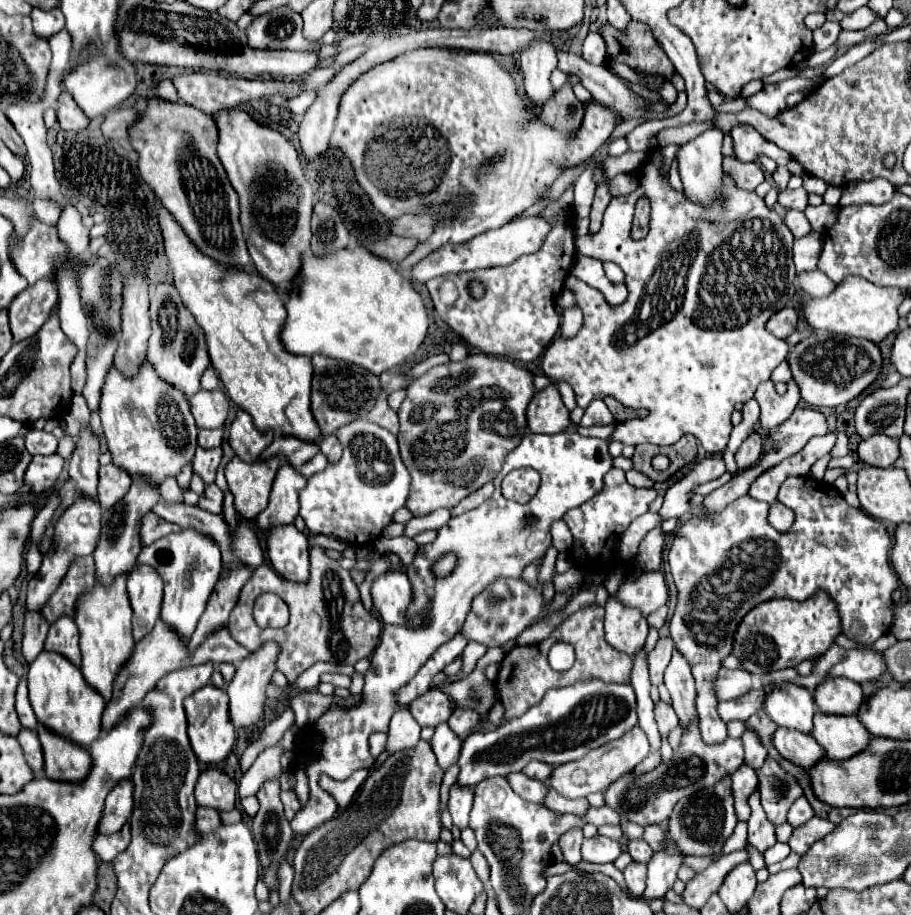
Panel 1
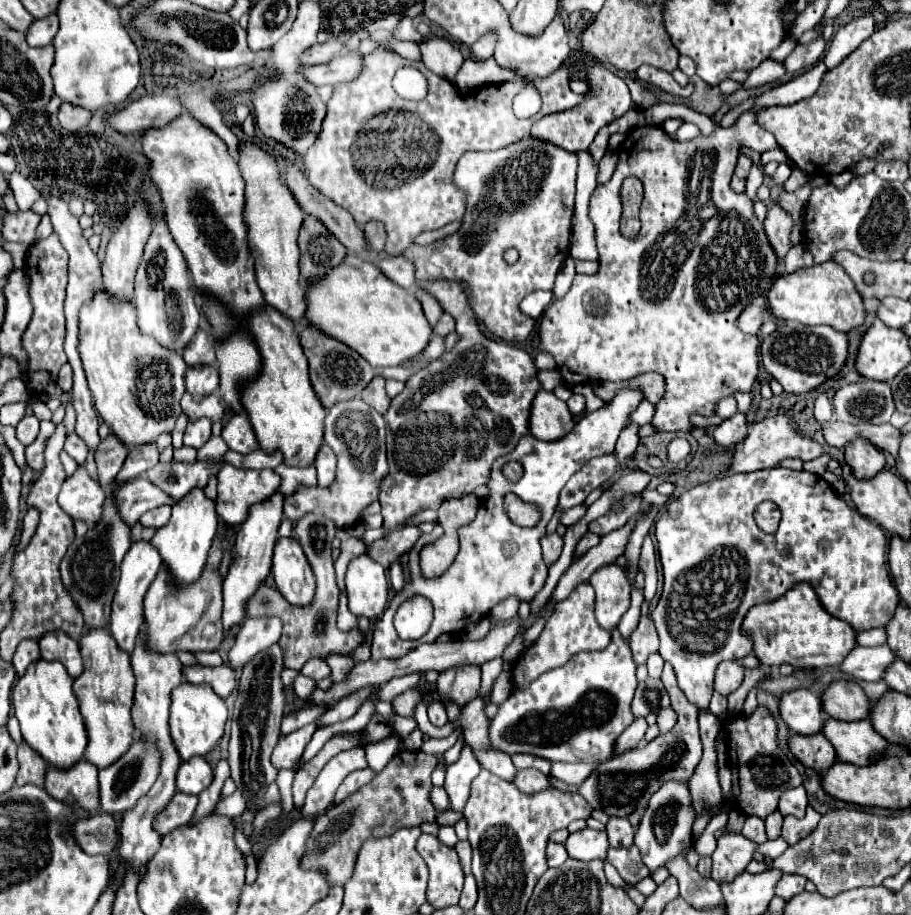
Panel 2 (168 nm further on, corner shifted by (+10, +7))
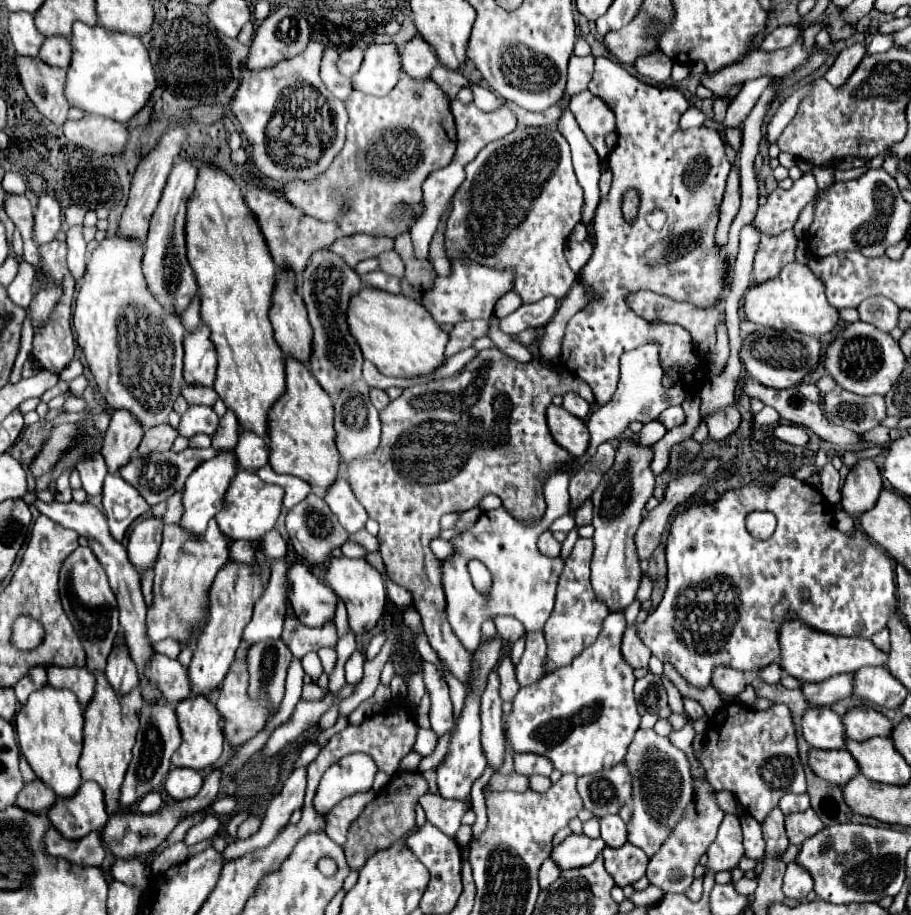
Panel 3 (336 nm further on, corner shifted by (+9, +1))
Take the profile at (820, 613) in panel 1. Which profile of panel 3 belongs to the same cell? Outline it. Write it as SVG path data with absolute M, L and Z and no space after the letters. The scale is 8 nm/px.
M786 620L778 630L780 640L780 668L798 678L800 682L822 682L830 676L856 672L864 666L884 666L888 654L878 650L872 640L866 638L848 638L848 636L834 636L814 630L812 626L804 624L802 620Z

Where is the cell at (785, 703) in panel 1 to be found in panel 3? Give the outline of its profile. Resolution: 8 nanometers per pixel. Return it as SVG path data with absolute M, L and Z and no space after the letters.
M828 706L806 708L802 716L804 740L820 750L844 748L844 726L842 718Z

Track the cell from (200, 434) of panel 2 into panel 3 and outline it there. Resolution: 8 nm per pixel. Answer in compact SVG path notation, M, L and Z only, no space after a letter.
M188 406L186 414L180 420L178 434L184 438L192 438L196 434L208 434L212 436L218 428L218 416L208 406Z

